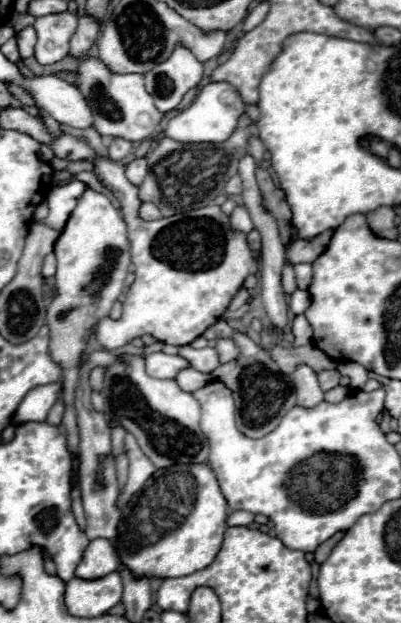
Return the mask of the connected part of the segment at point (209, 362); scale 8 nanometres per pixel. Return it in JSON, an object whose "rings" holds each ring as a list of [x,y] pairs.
{"rings":[[[183,345],[183,347],[179,347],[179,355],[185,357],[187,361],[191,361],[193,369],[203,371],[203,373],[211,373],[215,367],[219,367],[219,357],[213,347],[193,349],[191,345]]]}

